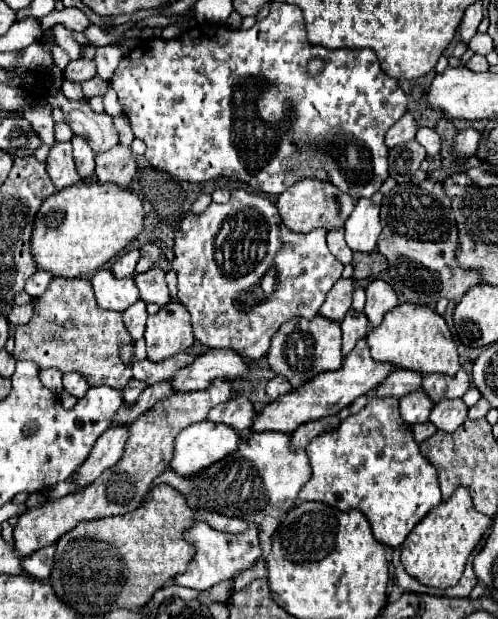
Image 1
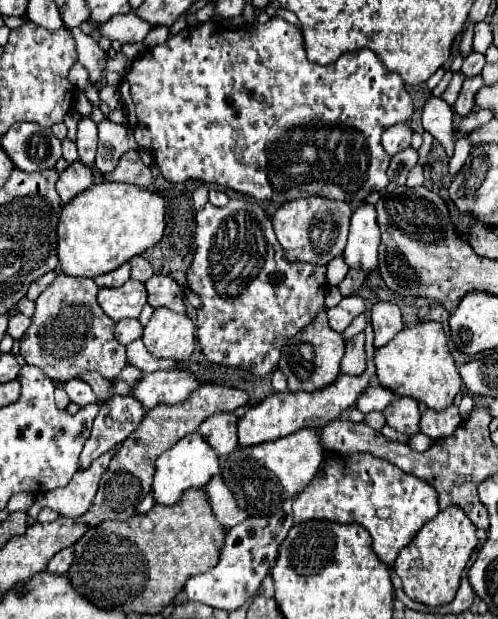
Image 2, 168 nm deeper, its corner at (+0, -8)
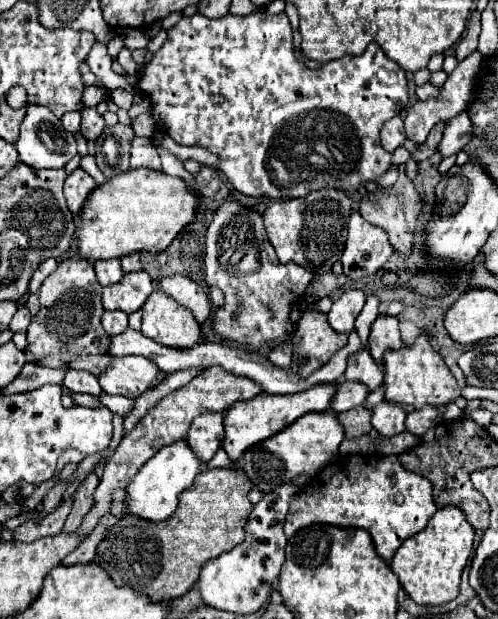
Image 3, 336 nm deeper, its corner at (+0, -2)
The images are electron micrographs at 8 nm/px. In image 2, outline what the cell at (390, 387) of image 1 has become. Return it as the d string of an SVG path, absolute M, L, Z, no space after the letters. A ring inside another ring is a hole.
M376 384L376 386L370 386L370 388L358 398L358 402L356 402L354 406L356 406L360 412L364 412L364 414L374 412L374 410L382 412L394 398L396 398L396 394L394 394L392 390L386 390L386 388L382 388L380 384Z

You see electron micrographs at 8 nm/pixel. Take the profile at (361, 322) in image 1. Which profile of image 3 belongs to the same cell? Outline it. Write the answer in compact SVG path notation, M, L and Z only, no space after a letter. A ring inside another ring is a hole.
M360 350L354 356L350 356L348 360L348 368L344 374L346 380L354 380L364 384L370 392L374 392L382 380L384 380L384 372L382 366L378 362L374 362L374 358L370 356L368 350Z

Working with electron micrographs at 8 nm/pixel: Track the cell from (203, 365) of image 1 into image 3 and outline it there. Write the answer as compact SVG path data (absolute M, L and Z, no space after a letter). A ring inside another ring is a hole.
M142 356L116 358L112 364L98 376L100 386L106 394L122 394L136 398L148 390L158 374L158 366Z

